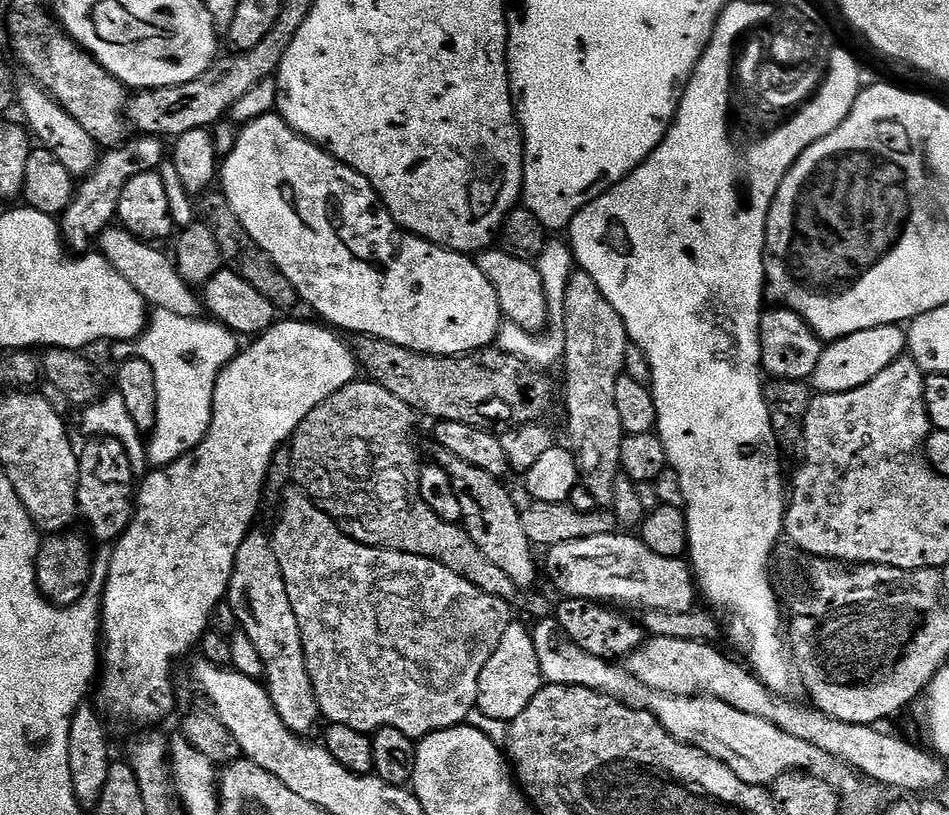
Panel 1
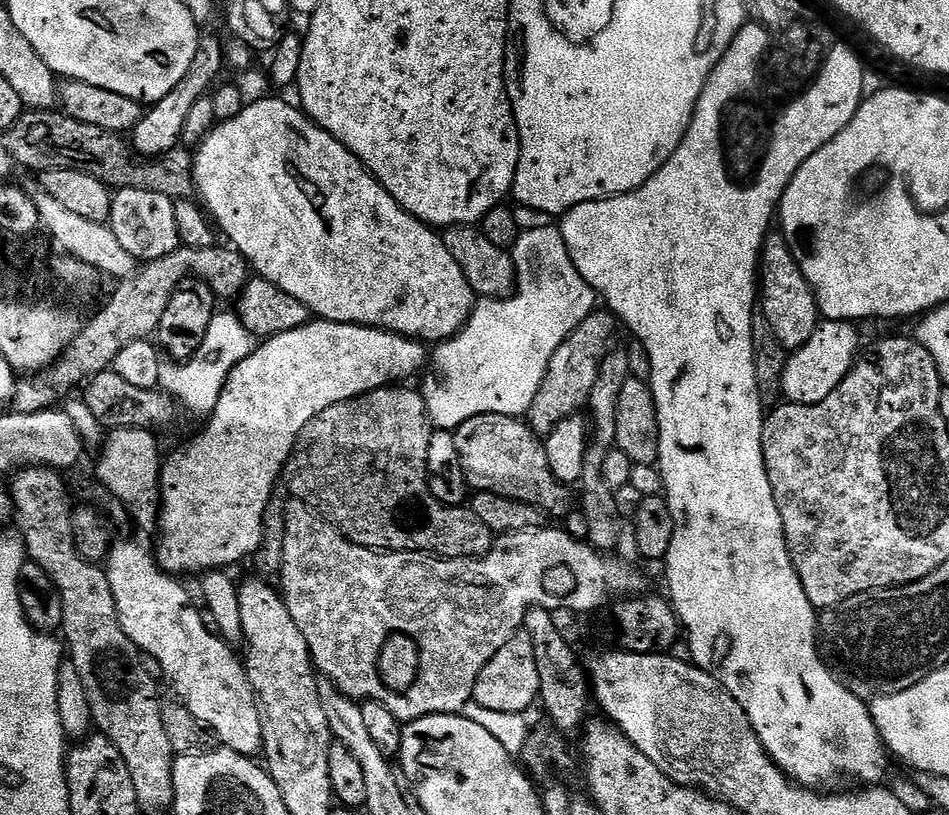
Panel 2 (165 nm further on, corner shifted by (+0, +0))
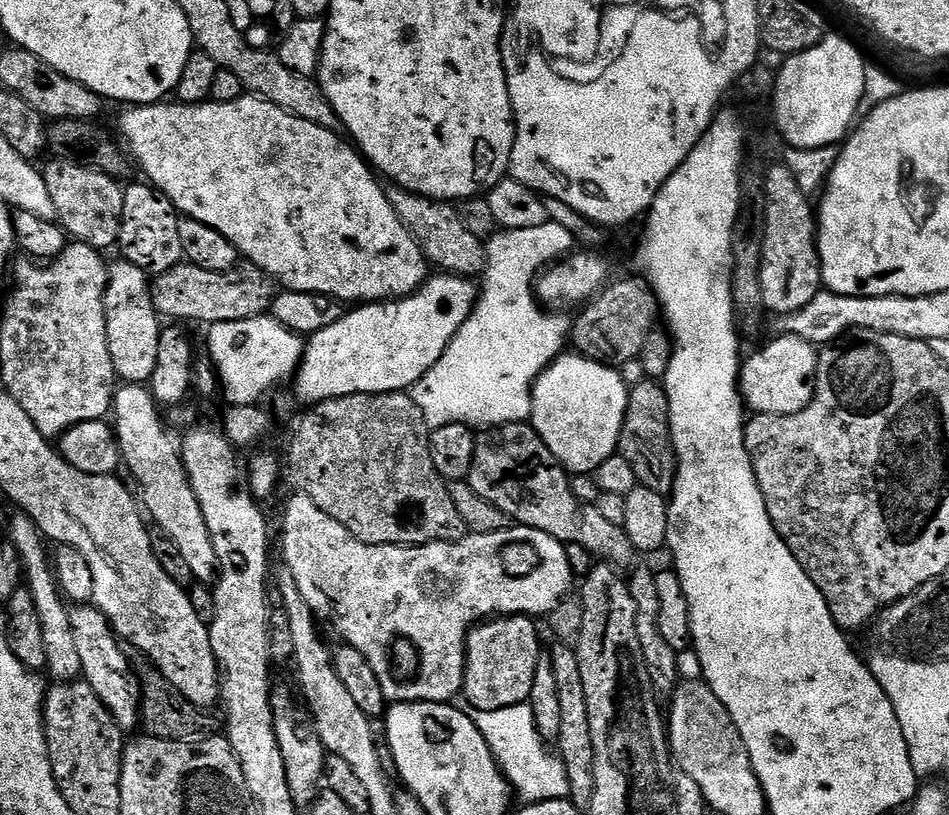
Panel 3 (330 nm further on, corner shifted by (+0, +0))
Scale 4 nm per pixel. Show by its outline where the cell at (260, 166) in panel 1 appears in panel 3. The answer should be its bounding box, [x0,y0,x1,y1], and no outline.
[119,94,430,302]

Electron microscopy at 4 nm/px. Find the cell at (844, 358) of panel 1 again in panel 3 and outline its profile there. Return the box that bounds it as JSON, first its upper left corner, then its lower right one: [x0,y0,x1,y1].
[740,335,817,416]

